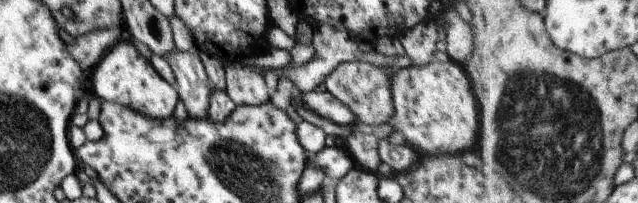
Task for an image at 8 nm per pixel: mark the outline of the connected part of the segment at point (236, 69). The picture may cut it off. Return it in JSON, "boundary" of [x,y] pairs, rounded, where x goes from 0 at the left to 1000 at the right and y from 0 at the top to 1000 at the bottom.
{"boundary":[[[371,305],[351,315],[356,429],[353,448],[370,517],[409,517],[423,493],[414,379],[401,345]]]}

